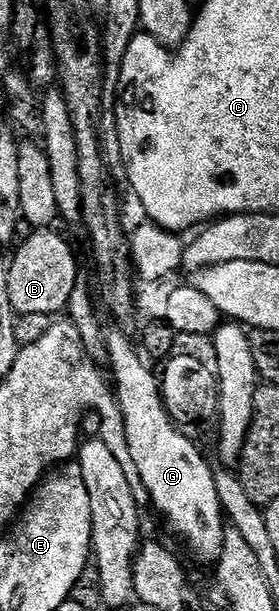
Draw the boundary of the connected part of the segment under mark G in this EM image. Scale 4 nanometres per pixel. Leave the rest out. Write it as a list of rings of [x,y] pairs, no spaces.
[[[123,330],[119,332],[108,331],[106,359],[111,359],[111,372],[113,387],[119,401],[119,408],[123,411],[125,422],[125,434],[129,442],[131,457],[137,464],[145,487],[150,494],[150,503],[164,512],[171,519],[173,527],[177,528],[181,535],[187,539],[188,544],[196,550],[200,558],[215,562],[223,550],[223,535],[225,531],[225,513],[215,485],[215,474],[212,465],[207,465],[207,460],[198,452],[196,441],[184,436],[179,431],[167,412],[166,402],[163,400],[163,389],[160,377],[150,368],[152,365],[141,355],[140,349],[130,340],[128,333]]]

